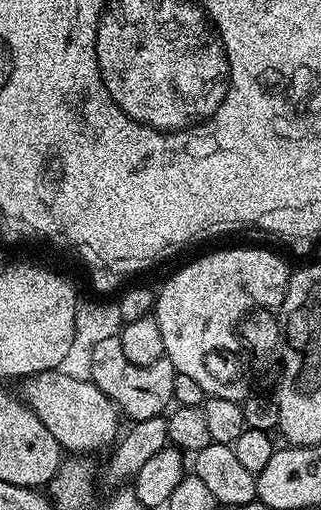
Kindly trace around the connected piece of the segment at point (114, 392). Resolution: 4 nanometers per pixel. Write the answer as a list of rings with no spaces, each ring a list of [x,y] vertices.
[[[117,336],[105,339],[94,347],[90,366],[92,366],[91,381],[116,402],[129,422],[154,419],[173,404],[172,392],[177,372],[167,356],[158,359],[158,363],[150,363],[150,367],[138,367],[130,363],[130,359],[126,359],[122,343]]]

